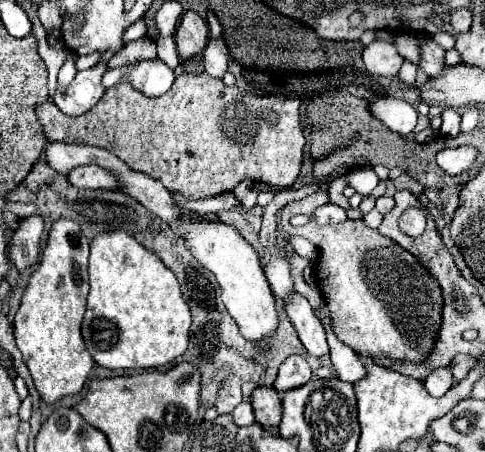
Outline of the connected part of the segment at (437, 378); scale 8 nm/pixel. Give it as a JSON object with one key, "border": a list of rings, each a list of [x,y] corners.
{"border":[[[439,368],[437,370],[426,378],[424,386],[431,396],[439,398],[453,385],[454,377],[449,368]]]}

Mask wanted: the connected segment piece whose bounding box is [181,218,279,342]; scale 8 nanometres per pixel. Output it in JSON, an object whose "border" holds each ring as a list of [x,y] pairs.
{"border":[[[185,218],[181,220],[181,226],[185,230],[185,242],[191,248],[193,256],[201,262],[203,268],[211,270],[217,276],[223,304],[237,322],[241,336],[251,342],[271,338],[277,330],[279,318],[275,308],[275,296],[263,274],[255,248],[235,228],[223,222],[199,222]]]}

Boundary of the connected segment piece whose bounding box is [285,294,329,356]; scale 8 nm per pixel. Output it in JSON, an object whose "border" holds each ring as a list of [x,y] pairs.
{"border":[[[293,294],[285,306],[287,316],[291,318],[299,340],[303,342],[303,346],[307,348],[307,352],[311,356],[325,356],[329,354],[329,344],[325,338],[325,330],[319,322],[319,318],[315,316],[315,312],[311,310],[309,302],[305,298],[301,298],[299,294]]]}

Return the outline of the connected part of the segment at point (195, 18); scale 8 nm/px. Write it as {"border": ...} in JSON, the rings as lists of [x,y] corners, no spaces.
{"border":[[[185,12],[181,24],[175,32],[175,42],[179,54],[199,54],[209,42],[207,22],[197,12]]]}

